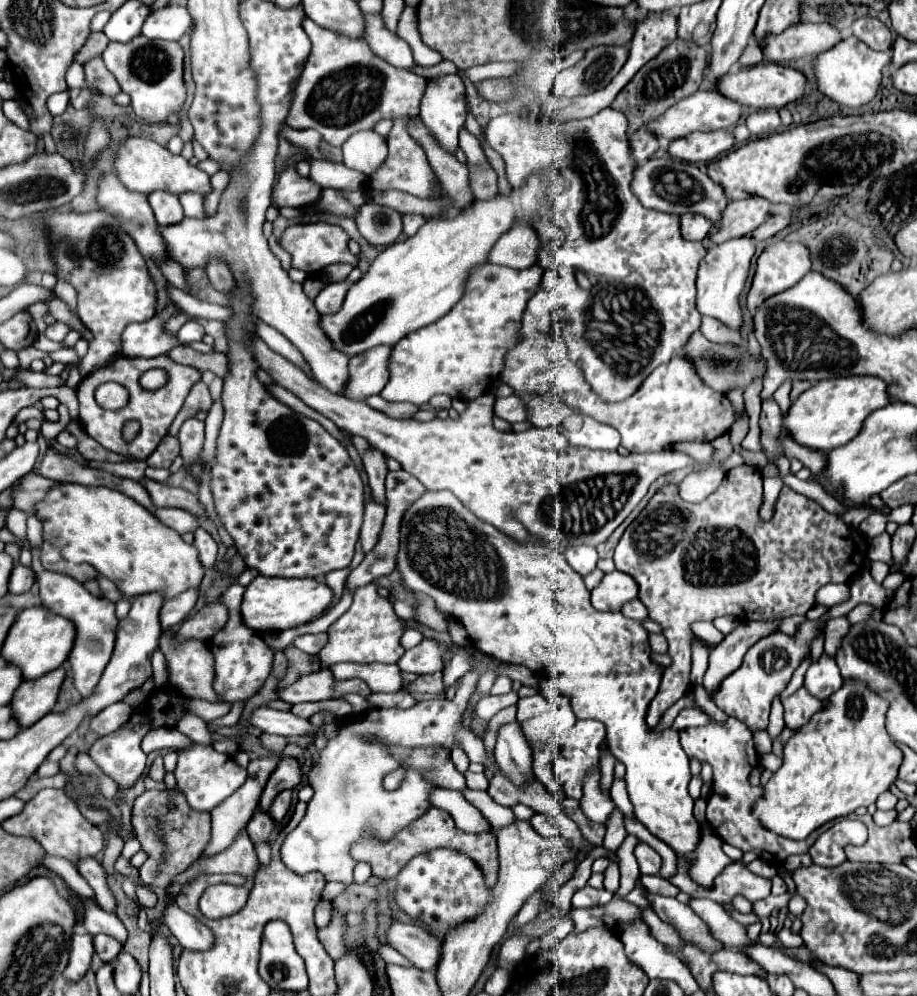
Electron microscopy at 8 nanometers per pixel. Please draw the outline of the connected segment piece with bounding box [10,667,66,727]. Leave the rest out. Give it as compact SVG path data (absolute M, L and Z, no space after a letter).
M60 667L34 681L24 681L16 689L10 705L14 709L14 715L20 727L34 725L54 709L64 677L66 677L66 671Z

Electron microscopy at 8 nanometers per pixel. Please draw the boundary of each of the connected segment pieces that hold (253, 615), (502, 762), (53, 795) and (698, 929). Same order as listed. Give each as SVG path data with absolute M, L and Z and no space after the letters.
M258 575L246 587L240 615L244 625L258 633L284 631L318 619L330 605L330 601L332 601L332 589L316 579L282 579L282 577Z
M516 721L500 727L494 755L500 771L506 773L506 777L514 781L518 787L526 785L534 777L532 749L526 743L526 737Z
M62 789L40 791L32 801L28 801L24 805L22 813L6 819L2 823L2 827L10 835L34 837L44 847L46 853L66 857L72 863L76 863L82 857L94 857L104 845L104 837L102 837L100 829L96 825L92 825L90 821L86 821L86 817L82 817L76 803L70 803L68 795Z
M646 893L650 907L654 913L668 925L672 925L682 939L696 943L704 951L718 951L722 945L716 941L708 929L708 925L688 907L676 901L674 897L662 897L654 893Z

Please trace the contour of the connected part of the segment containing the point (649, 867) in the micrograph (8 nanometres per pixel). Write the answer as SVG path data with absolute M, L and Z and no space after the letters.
M640 841L634 853L636 853L636 859L638 859L642 875L658 875L660 867L662 867L662 857L650 845Z

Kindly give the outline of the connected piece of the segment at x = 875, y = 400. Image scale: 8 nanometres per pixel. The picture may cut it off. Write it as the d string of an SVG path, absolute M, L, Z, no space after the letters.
M870 375L818 381L792 403L786 415L788 433L792 435L794 441L812 449L832 451L836 447L842 447L860 433L864 419L872 411L882 409L892 401L886 389L888 389L886 381L882 381L880 377L870 377Z

